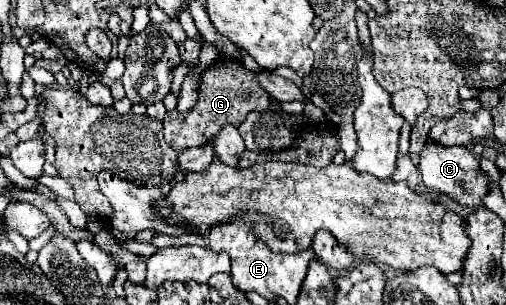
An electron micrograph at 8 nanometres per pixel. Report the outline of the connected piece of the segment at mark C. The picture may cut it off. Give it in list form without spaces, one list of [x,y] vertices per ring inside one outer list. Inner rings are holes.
[[[426,141],[424,149],[420,153],[420,173],[422,173],[422,181],[428,189],[434,191],[442,191],[446,195],[450,195],[456,203],[460,205],[470,205],[470,207],[480,207],[482,205],[482,197],[488,193],[488,179],[484,177],[484,173],[480,171],[478,159],[470,153],[468,147],[446,147],[434,141]],[[464,187],[472,187],[472,201],[470,195],[466,195]]]

